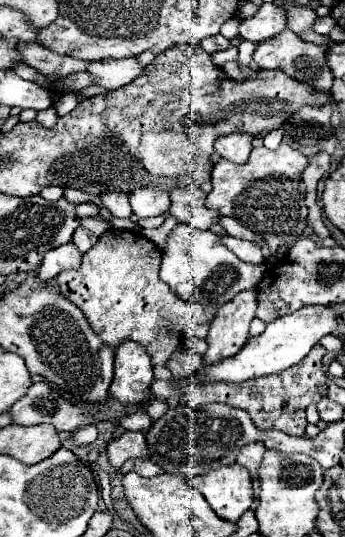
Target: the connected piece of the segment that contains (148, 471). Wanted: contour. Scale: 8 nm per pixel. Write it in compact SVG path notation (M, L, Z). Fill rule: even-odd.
M132 458L132 460L126 460L124 464L122 464L122 474L126 474L126 472L136 472L136 474L140 474L140 476L144 476L144 478L152 478L152 476L160 476L160 474L164 474L164 468L160 468L158 464L154 464L152 460L140 460L140 458Z

